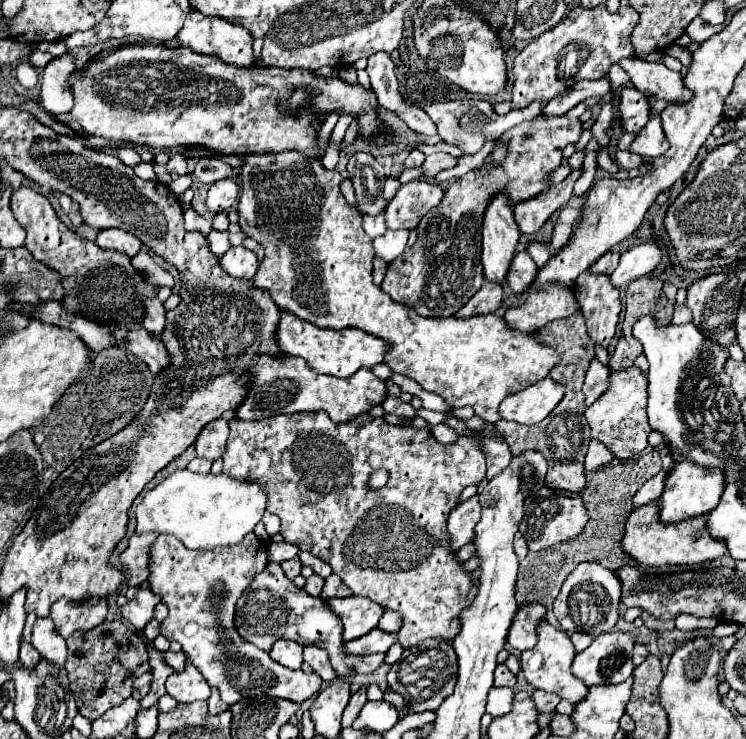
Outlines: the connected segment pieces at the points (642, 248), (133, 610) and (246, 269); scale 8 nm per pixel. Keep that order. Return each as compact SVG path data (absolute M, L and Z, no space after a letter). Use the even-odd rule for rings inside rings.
M654 240L632 246L630 250L626 250L620 256L620 264L612 272L610 282L616 288L622 288L630 280L636 280L640 276L650 274L660 264L660 260L662 260L662 252L660 252L660 248L658 248L658 244Z
M142 588L134 600L130 600L128 604L124 604L120 610L122 610L122 616L136 628L136 630L142 630L148 620L152 618L152 612L154 612L154 606L158 604L158 594L150 592L150 588Z
M232 246L226 254L220 256L220 264L228 274L236 278L254 278L258 270L256 254L244 246Z

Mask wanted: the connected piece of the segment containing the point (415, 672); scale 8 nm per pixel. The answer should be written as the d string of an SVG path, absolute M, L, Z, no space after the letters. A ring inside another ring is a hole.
M424 640L418 646L406 648L402 652L402 658L396 664L392 664L388 672L388 686L394 692L402 694L414 712L436 710L446 700L446 696L452 694L456 684L456 670L458 662L452 644L444 640Z

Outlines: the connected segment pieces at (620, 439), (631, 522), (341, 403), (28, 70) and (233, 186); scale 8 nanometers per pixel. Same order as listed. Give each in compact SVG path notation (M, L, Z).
M636 366L612 372L610 388L584 412L592 430L592 438L602 442L616 458L634 458L648 446L648 434L652 432L652 428L648 426L646 418L646 384L646 376Z
M656 500L646 506L634 508L626 522L620 546L622 546L622 552L628 558L632 558L634 562L638 562L640 566L654 566L654 568L658 568L658 566L694 566L694 564L702 564L706 560L714 560L714 558L720 558L726 554L724 544L714 540L706 532L706 514L682 520L680 524L664 526L658 520L658 512L660 512L660 504Z
M258 356L256 366L244 372L240 380L246 382L246 398L234 410L236 420L264 420L278 414L324 410L334 422L348 422L354 416L368 412L372 406L382 404L386 396L384 380L376 378L366 368L350 376L350 380L342 380L336 376L318 374L308 368L302 358L292 356Z
M24 60L24 62L20 62L20 66L18 66L18 80L20 80L20 84L22 84L24 88L34 88L36 82L38 82L38 72Z
M226 178L226 180L220 180L220 182L214 182L208 190L208 196L206 196L206 210L212 212L212 214L218 214L218 212L224 212L226 208L230 208L234 204L234 200L238 198L238 184L232 180L232 178Z

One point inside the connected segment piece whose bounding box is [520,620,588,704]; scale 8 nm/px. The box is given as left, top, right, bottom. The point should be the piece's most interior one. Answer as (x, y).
(547, 666)

